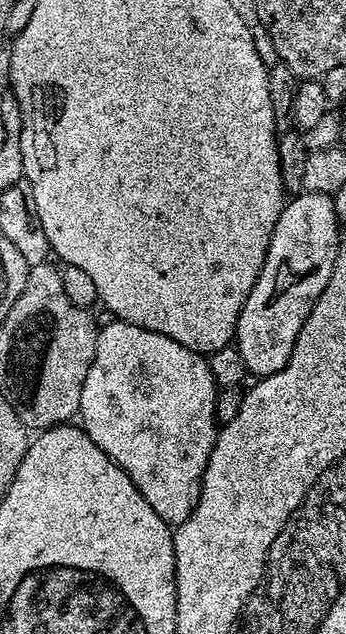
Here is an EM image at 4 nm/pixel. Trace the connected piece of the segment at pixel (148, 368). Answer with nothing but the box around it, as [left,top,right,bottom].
[77,320,220,528]

